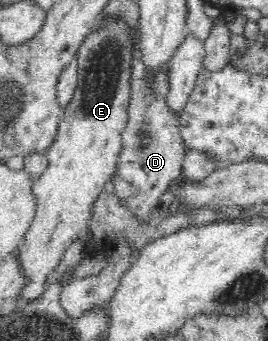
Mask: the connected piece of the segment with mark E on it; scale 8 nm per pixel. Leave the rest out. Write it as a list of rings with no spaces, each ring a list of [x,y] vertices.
[[[111,20],[109,28],[94,29],[80,46],[75,61],[78,66],[78,85],[73,99],[62,109],[58,130],[51,145],[44,152],[47,165],[32,183],[34,216],[18,245],[17,263],[22,277],[26,279],[16,293],[19,303],[26,305],[36,301],[45,293],[49,275],[59,267],[65,251],[73,240],[88,227],[90,207],[94,197],[116,171],[118,155],[122,148],[121,132],[127,121],[129,109],[129,78],[131,34],[120,21]]]

